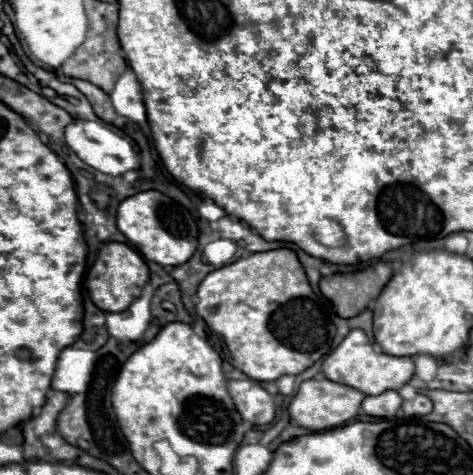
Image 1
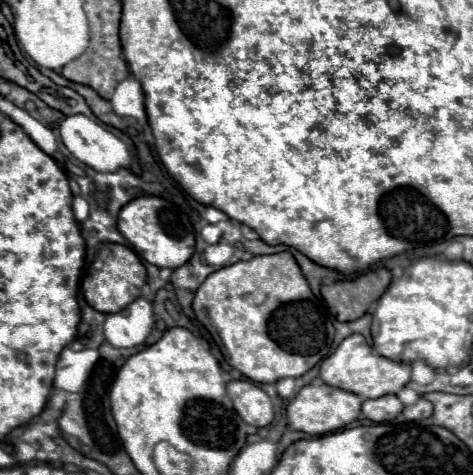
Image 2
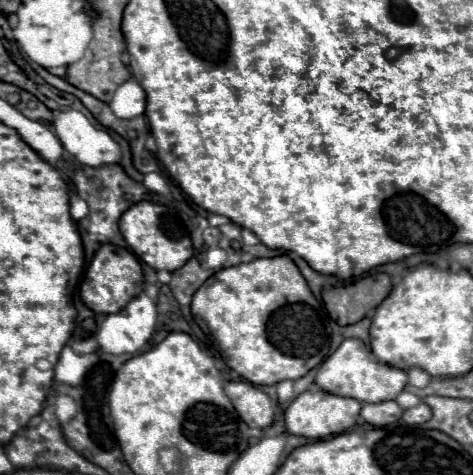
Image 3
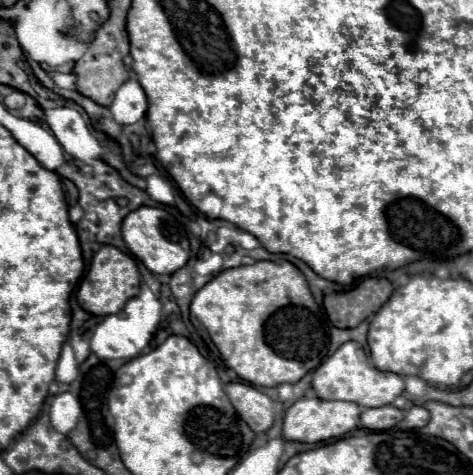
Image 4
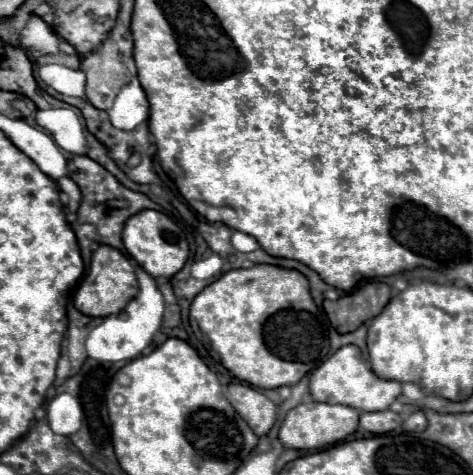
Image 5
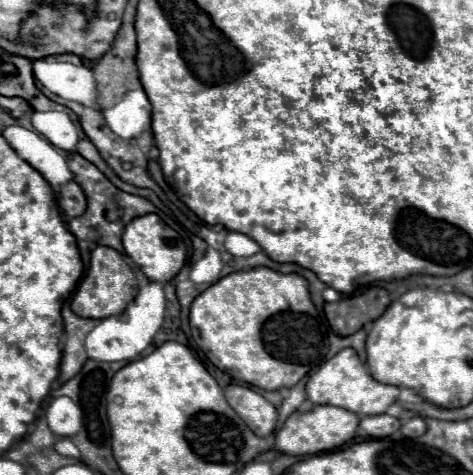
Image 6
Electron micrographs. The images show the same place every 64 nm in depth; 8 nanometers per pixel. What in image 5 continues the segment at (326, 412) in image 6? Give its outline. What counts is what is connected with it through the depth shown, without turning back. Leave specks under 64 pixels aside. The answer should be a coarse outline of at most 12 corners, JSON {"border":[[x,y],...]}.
{"border":[[304,402],[280,428],[286,448],[320,450],[346,440],[360,412]]}

